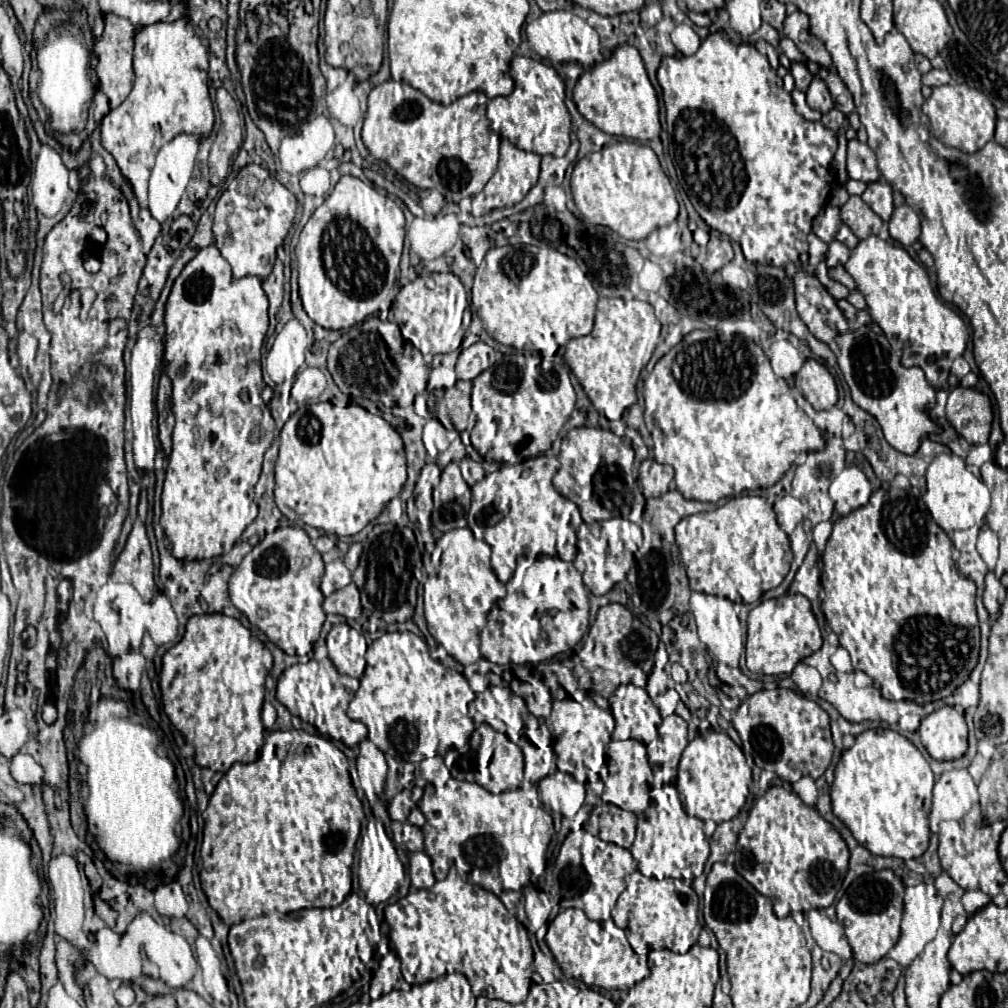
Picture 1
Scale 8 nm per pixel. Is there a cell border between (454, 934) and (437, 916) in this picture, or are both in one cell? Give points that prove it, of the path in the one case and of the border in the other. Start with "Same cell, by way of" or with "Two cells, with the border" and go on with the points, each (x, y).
Same cell, by way of (447, 925)

